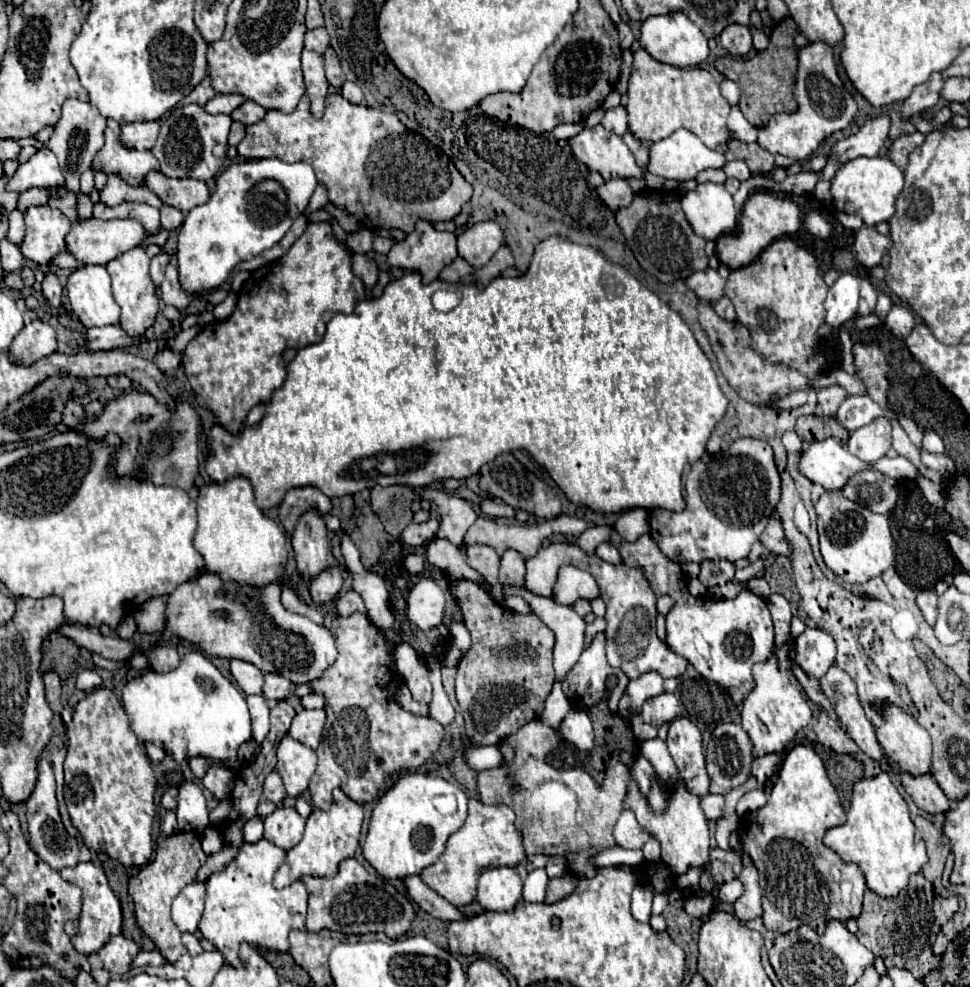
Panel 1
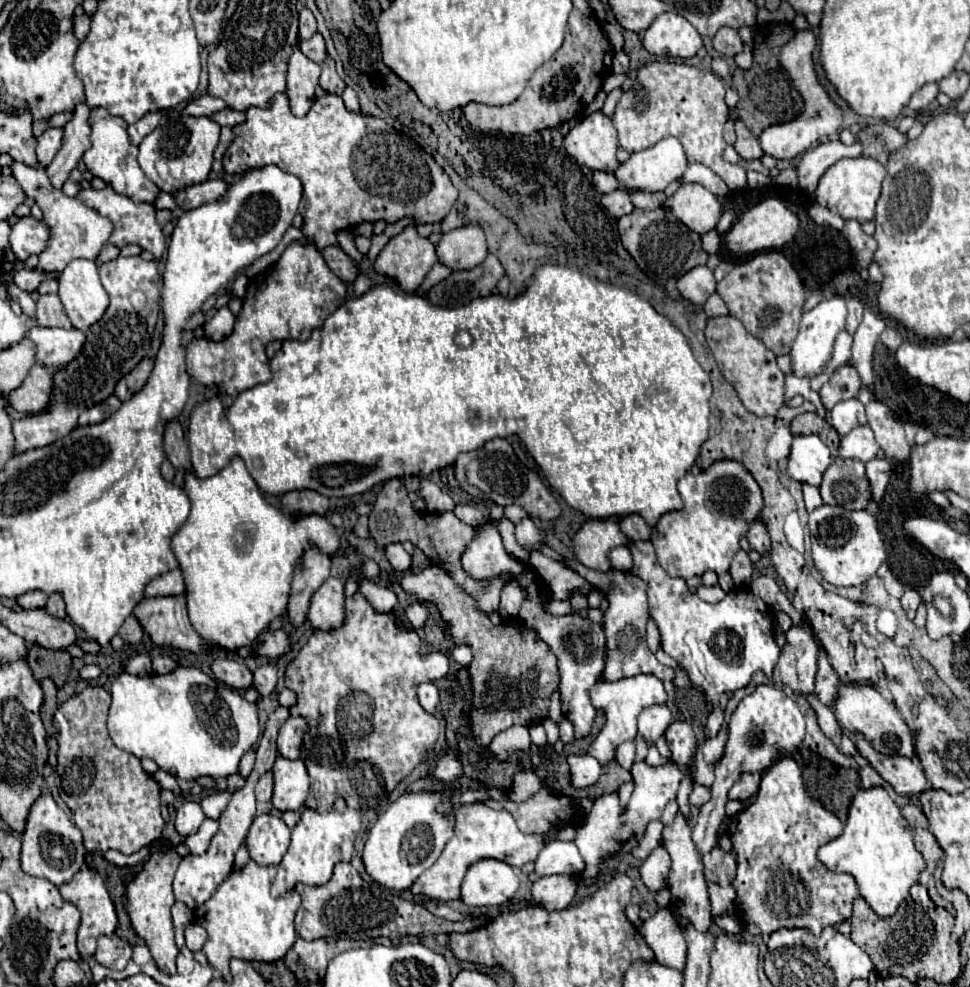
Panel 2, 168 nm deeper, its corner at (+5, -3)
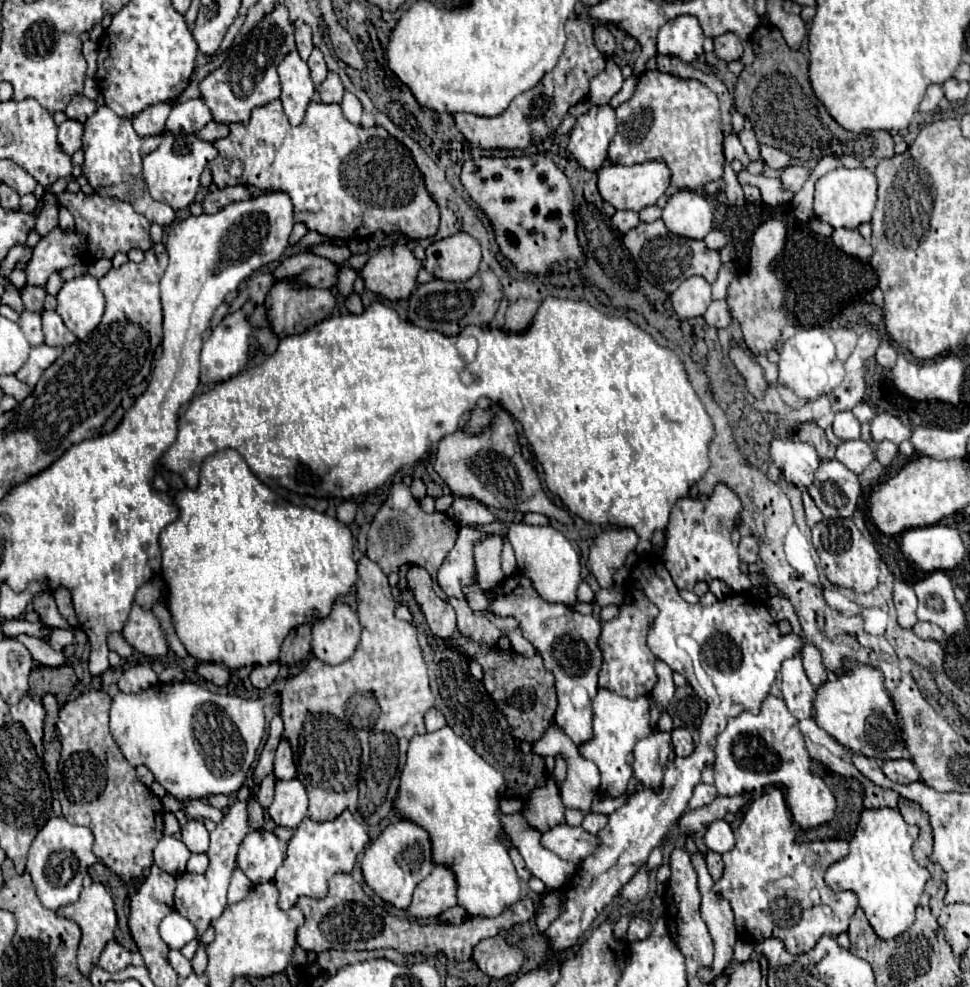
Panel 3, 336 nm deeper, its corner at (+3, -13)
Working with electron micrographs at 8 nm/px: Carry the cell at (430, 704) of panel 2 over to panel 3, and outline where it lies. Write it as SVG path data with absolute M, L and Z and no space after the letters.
M430 708L430 710L426 712L426 730L428 730L428 732L434 732L434 730L438 730L438 728L442 728L442 726L446 726L444 714L438 712L436 708Z

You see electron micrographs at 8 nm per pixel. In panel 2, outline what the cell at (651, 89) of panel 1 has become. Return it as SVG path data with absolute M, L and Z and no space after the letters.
M672 62L644 64L638 70L634 90L622 94L612 118L618 130L620 146L628 152L640 152L654 146L662 138L676 136L686 148L688 162L708 166L728 184L730 190L742 190L746 188L746 170L738 164L728 164L722 160L722 150L726 146L722 140L722 130L726 120L728 106L724 104L722 80L712 72Z

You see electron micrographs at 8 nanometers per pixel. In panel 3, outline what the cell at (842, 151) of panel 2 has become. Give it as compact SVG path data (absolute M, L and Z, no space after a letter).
M788 166L788 168L784 168L784 170L780 172L782 188L788 190L788 192L792 192L792 194L796 194L796 192L802 188L804 180L808 178L808 174L810 174L810 172L808 172L806 168L802 168L802 166Z

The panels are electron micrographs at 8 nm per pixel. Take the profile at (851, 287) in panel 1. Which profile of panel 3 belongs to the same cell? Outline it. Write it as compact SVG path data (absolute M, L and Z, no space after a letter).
M824 326L816 328L798 328L792 338L788 338L780 348L778 362L778 382L790 388L800 400L810 402L820 396L830 394L844 378L844 364L836 358L834 344Z

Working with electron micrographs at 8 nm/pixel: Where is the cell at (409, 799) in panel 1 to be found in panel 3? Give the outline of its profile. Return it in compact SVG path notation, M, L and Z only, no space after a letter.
M398 820L390 824L374 842L368 846L362 858L362 872L366 884L388 904L406 910L412 900L414 888L432 872L432 848L428 832L422 830L418 824L408 820Z

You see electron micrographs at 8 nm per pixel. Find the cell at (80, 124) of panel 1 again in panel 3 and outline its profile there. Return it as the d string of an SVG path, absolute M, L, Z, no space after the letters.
M46 194L44 196L44 206L40 210L40 216L36 220L36 228L34 232L44 238L50 230L54 230L58 226L58 204L56 204L56 196L54 194Z

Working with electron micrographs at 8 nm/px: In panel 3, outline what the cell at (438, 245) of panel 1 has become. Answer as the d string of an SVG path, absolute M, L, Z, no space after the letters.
M386 246L380 248L370 260L358 270L358 276L364 280L364 286L388 300L402 300L412 294L416 288L416 272L420 262L404 246Z

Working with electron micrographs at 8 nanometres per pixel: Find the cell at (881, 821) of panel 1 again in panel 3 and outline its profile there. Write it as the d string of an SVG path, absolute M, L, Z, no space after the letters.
M890 808L864 810L856 834L850 840L850 854L832 864L826 872L826 884L832 890L856 892L860 898L860 908L882 940L892 940L910 928L918 900L924 894L926 882L930 880L930 872L918 866L912 856L912 844L916 838L918 826L906 824L900 812Z

